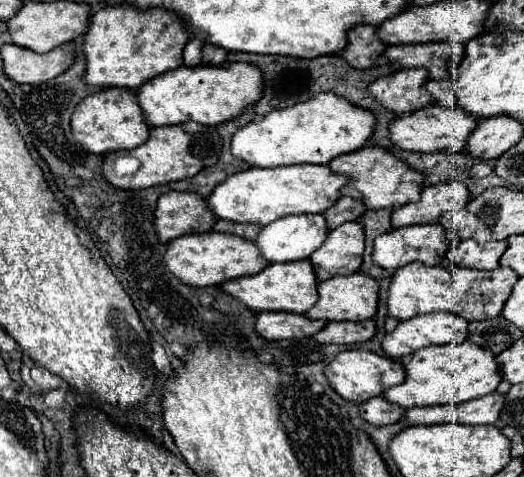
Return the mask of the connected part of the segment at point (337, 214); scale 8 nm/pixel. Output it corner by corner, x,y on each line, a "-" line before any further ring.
338,199
330,209
324,211
324,219
328,229
334,229
346,221
358,221
360,215
364,213
362,203
358,203
356,199

